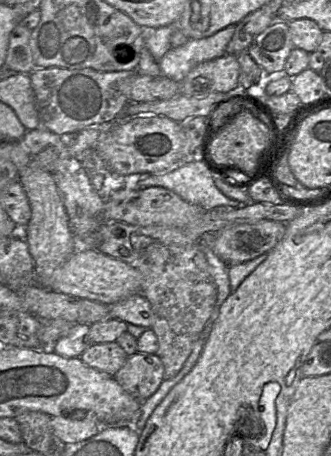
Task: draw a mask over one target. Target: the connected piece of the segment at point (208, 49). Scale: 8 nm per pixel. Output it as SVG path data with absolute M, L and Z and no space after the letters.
M232 24L202 39L190 39L186 44L169 49L158 61L162 75L181 83L198 64L226 54L236 25Z

